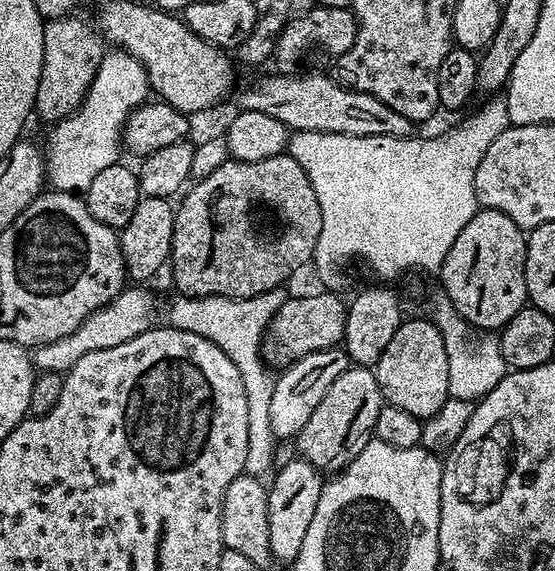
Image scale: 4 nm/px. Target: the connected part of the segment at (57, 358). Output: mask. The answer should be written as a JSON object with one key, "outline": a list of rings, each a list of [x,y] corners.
{"outline":[[[131,286],[124,289],[117,297],[113,297],[113,301],[97,309],[88,319],[81,321],[81,325],[77,325],[73,333],[34,348],[34,370],[66,373],[73,365],[77,365],[77,361],[81,361],[81,357],[85,357],[85,353],[97,353],[97,349],[113,349],[113,345],[125,345],[125,341],[137,337],[140,331],[148,330],[153,323],[151,318],[155,315],[155,299],[143,288],[146,286]]]}

